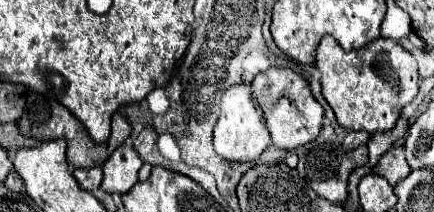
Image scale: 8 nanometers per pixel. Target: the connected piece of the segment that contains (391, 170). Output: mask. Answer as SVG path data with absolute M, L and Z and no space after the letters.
M391 148L389 152L385 152L381 158L379 158L379 164L375 166L375 172L383 178L389 180L391 186L397 186L399 180L403 180L411 170L409 170L409 164L405 160L405 152L403 148Z

